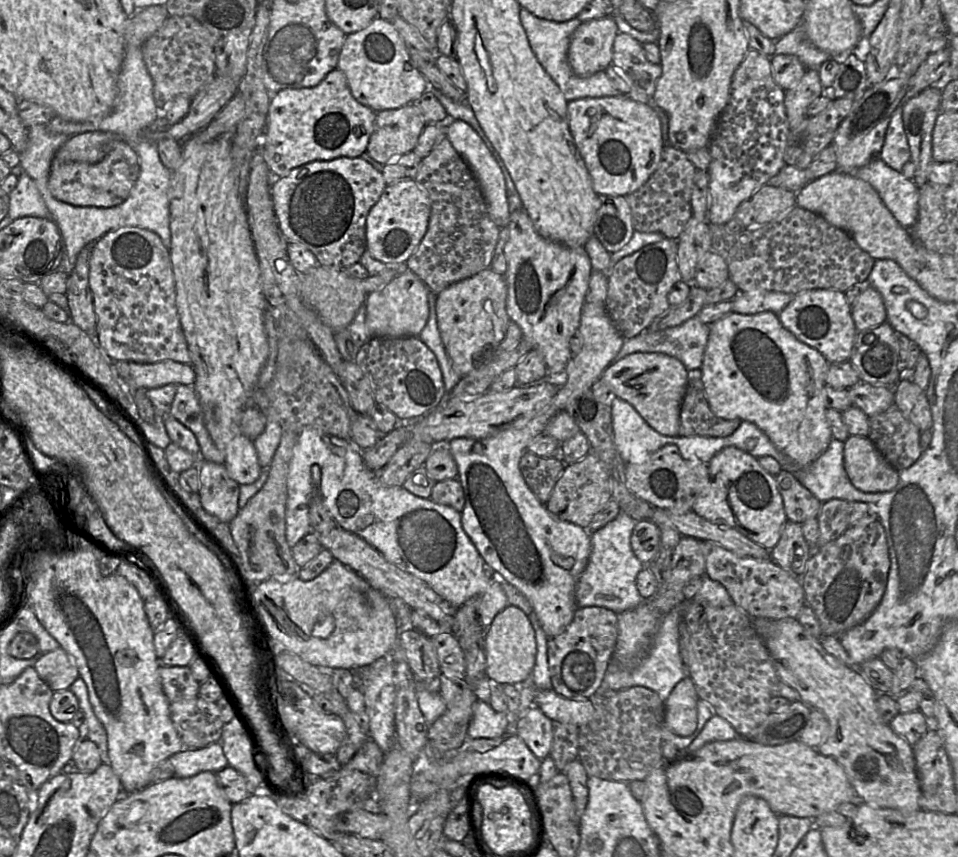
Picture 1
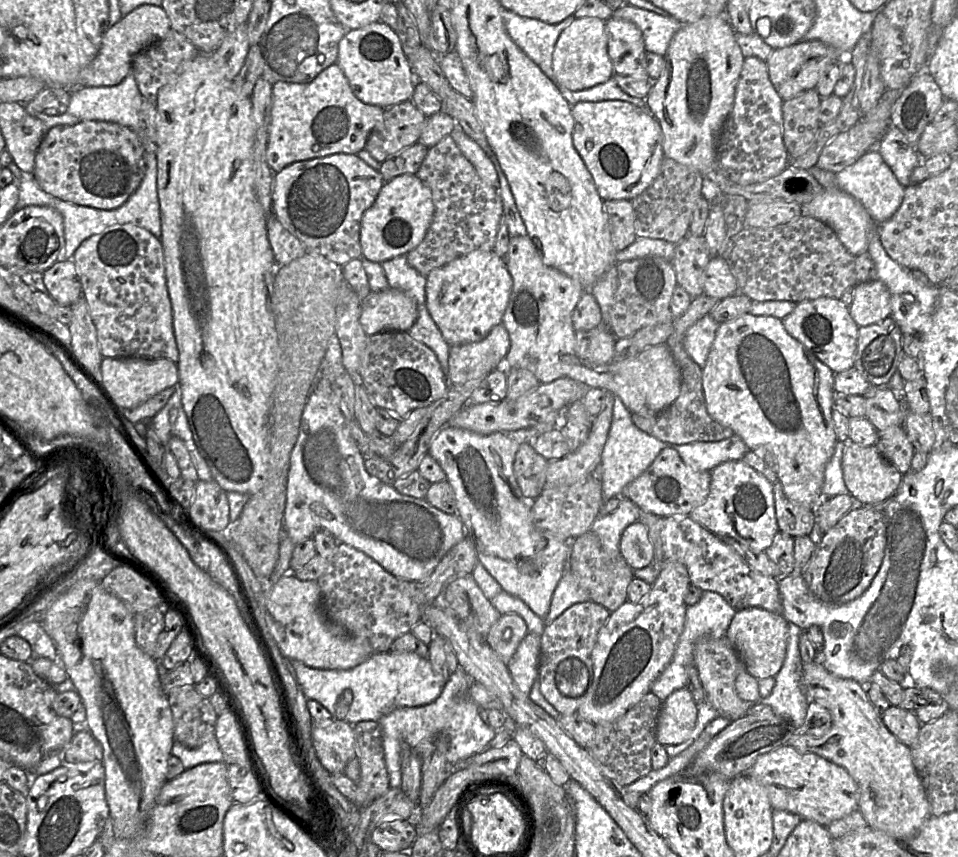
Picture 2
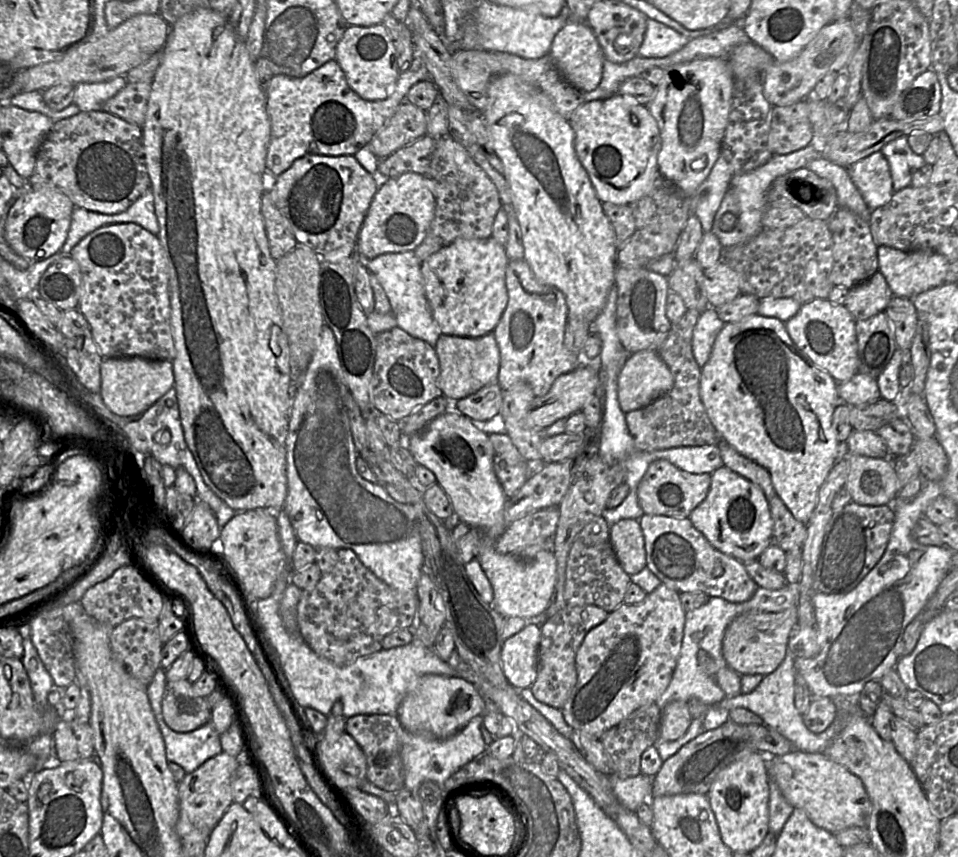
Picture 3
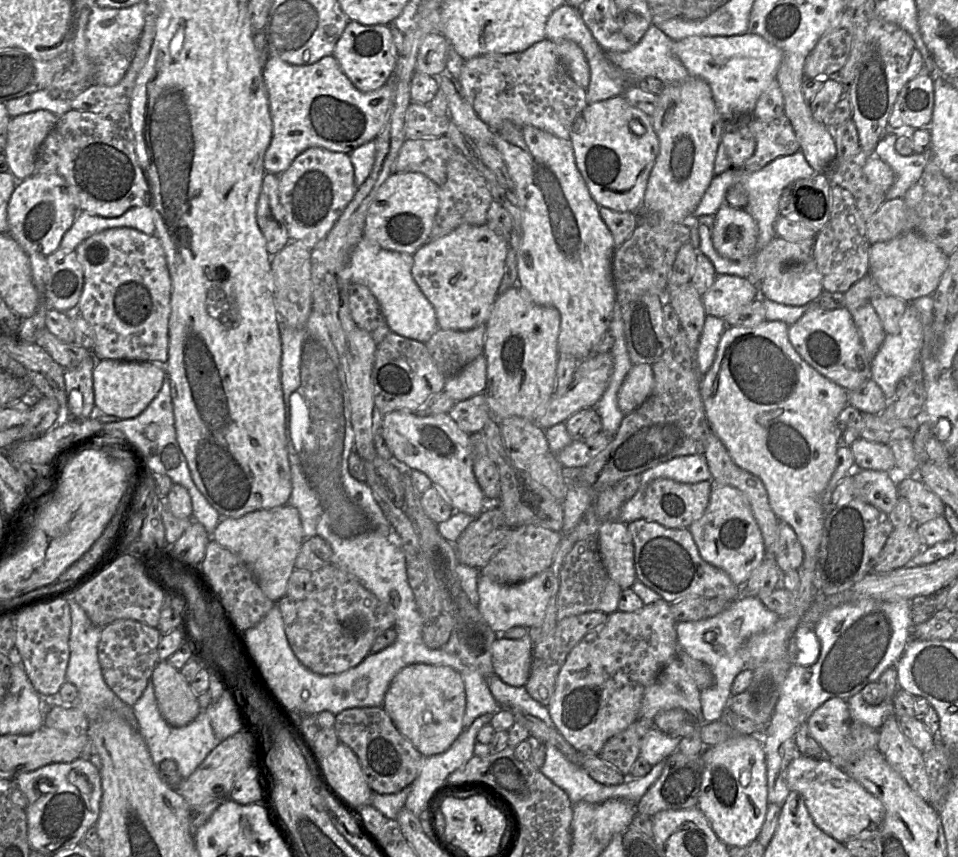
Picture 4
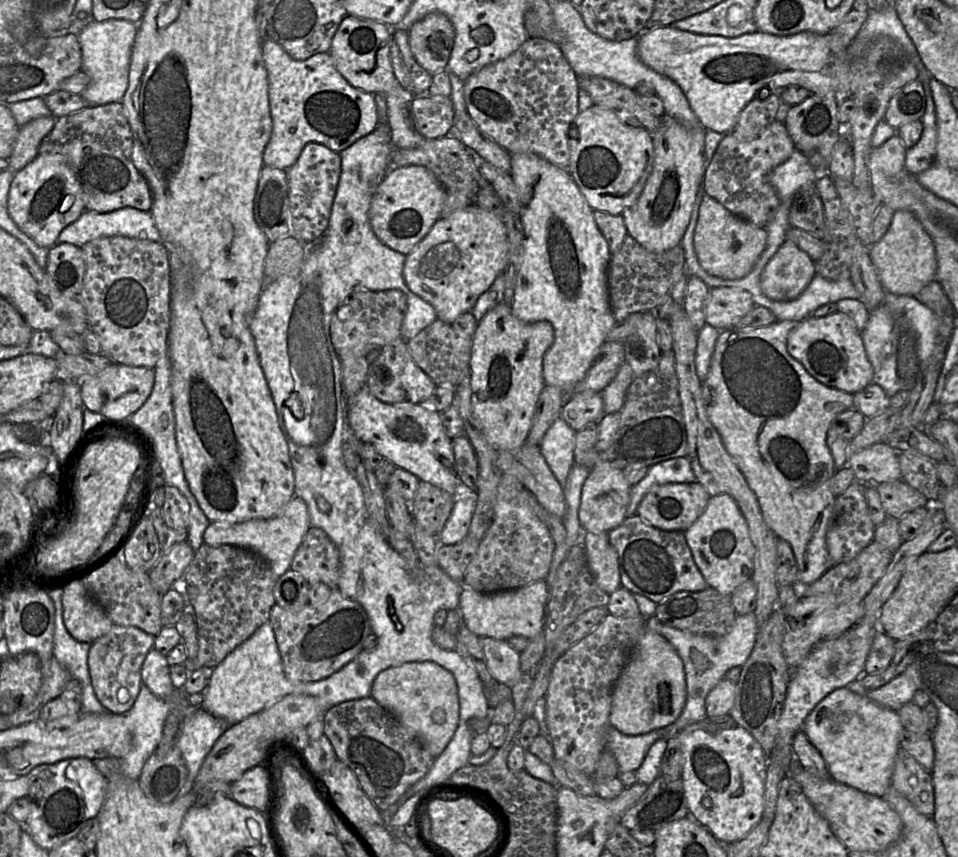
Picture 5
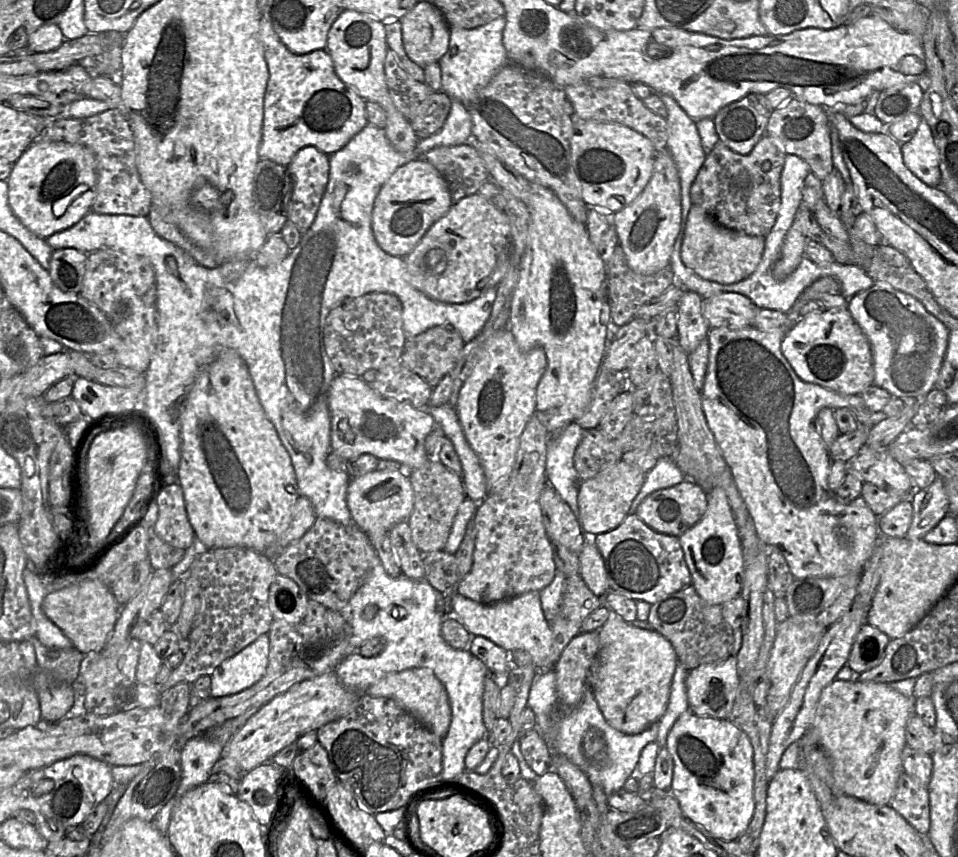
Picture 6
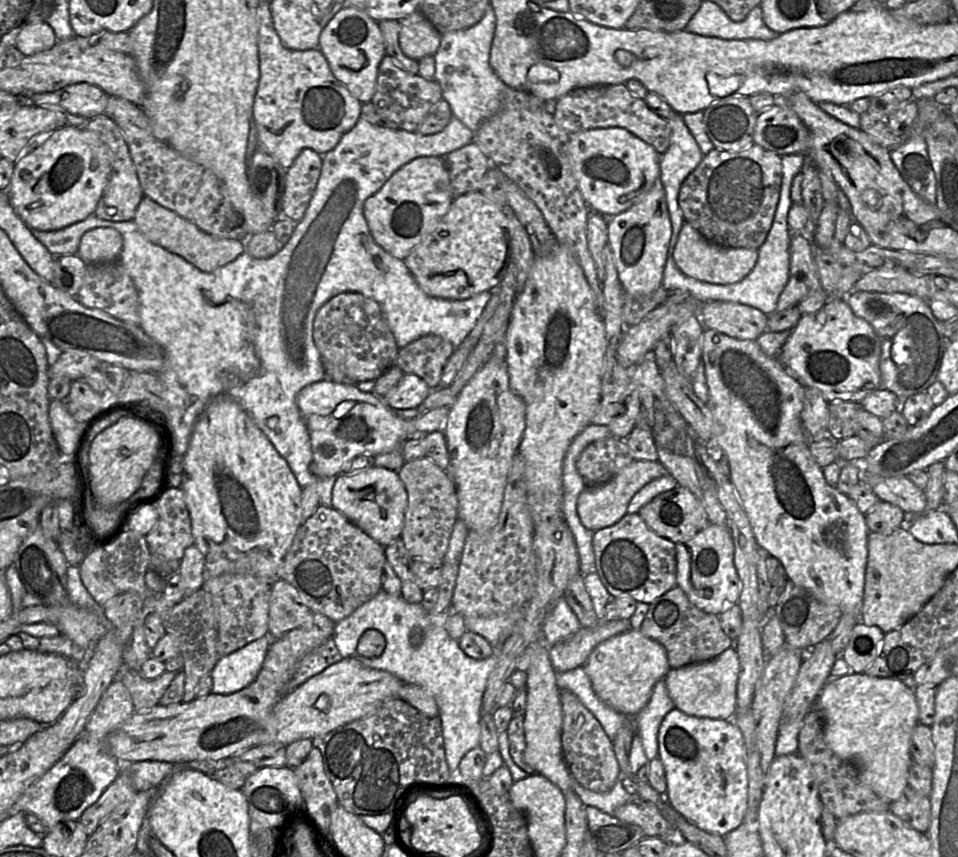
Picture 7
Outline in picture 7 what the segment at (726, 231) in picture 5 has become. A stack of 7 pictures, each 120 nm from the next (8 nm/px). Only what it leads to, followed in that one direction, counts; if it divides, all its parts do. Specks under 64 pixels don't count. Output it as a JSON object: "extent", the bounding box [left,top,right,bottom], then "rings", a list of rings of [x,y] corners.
{"extent":[674,221,758,284],"rings":[[[684,221],[674,248],[674,260],[686,275],[713,284],[732,284],[744,279],[755,267],[758,249],[723,247],[706,240]]]}

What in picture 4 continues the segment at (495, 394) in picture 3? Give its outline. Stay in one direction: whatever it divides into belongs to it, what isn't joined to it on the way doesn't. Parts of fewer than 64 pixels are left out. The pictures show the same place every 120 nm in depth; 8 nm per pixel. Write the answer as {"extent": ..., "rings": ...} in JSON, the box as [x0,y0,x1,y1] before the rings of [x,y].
{"extent":[448,393,492,435],"rings":[[[483,393],[455,402],[448,415],[469,435],[481,432],[486,421],[492,417]]]}

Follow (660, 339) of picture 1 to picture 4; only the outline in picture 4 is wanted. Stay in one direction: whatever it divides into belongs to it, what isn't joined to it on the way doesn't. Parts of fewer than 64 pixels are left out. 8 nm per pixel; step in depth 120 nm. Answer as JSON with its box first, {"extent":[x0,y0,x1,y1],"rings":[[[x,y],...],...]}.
{"extent":[696,315,727,376],"rings":[[[707,315],[696,350],[698,371],[704,376],[713,364],[717,347],[727,325],[723,319]]]}

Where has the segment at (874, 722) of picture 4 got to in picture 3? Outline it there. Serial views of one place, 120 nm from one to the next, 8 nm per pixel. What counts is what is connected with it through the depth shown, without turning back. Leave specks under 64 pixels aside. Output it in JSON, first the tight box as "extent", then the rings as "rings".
{"extent":[718,648,849,753],"rings":[[[787,648],[786,656],[779,667],[772,673],[763,676],[760,684],[750,693],[741,693],[733,698],[724,698],[718,704],[721,708],[726,709],[728,712],[734,708],[745,708],[754,714],[758,715],[765,726],[777,731],[783,737],[788,739],[794,750],[807,752],[807,753],[824,753],[832,741],[840,735],[846,725],[849,723],[848,713],[839,713],[832,722],[832,724],[824,732],[814,734],[810,732],[805,724],[803,717],[799,714],[794,705],[795,696],[795,657],[792,652]]]}

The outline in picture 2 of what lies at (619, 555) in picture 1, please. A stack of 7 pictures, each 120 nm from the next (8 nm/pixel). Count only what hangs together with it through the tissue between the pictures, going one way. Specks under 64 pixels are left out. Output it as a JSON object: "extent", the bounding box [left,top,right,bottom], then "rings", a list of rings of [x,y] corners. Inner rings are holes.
{"extent":[543,497,640,625],"rings":[[[623,497],[618,508],[606,515],[599,515],[591,526],[603,549],[611,556],[619,556],[620,538],[627,526],[639,520],[640,508],[629,498]],[[565,571],[553,593],[549,612],[543,619],[545,625],[551,623],[573,604],[585,601],[589,601],[588,595],[579,588],[572,572]]]}

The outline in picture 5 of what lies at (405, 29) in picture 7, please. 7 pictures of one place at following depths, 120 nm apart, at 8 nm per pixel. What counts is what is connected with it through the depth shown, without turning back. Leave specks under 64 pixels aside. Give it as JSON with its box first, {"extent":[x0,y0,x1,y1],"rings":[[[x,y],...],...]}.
{"extent":[406,12,455,75],"rings":[[[432,12],[406,32],[410,50],[420,67],[431,75],[446,71],[455,31],[444,14]]]}

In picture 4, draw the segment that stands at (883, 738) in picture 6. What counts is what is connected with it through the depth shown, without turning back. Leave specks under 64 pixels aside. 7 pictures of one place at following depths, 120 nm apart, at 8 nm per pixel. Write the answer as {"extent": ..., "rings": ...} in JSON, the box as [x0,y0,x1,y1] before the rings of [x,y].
{"extent":[807,698,879,768],"rings":[[[831,698],[824,702],[809,717],[807,726],[826,757],[839,768],[845,768],[858,754],[877,748],[879,741],[879,729],[873,729],[854,721],[847,702],[841,698]]]}

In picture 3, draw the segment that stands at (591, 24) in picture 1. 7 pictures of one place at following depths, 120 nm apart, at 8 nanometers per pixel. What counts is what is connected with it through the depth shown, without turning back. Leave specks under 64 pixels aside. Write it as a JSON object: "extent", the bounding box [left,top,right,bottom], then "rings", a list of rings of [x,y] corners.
{"extent":[550,21,605,92],"rings":[[[569,21],[559,30],[553,39],[550,56],[563,79],[578,90],[587,92],[599,86],[605,56],[595,33],[585,21]]]}

